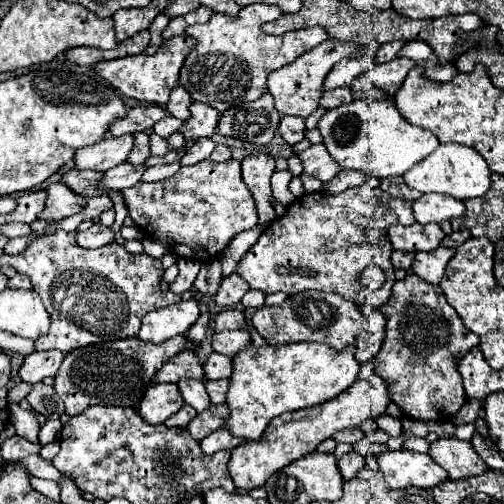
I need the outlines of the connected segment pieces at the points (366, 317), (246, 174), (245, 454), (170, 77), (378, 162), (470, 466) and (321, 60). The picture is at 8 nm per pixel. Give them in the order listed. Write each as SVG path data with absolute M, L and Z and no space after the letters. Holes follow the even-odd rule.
M305 290L301 294L293 294L281 306L261 306L259 310L253 312L251 324L265 338L267 344L321 342L321 344L331 346L333 350L343 350L343 348L355 344L355 348L357 348L357 360L361 364L373 360L373 354L379 352L383 336L385 336L385 316L379 314L377 310L371 310L371 314L365 314L365 312L359 310L357 304L353 304L351 300L345 300L339 294L325 294L325 292L313 292L313 290Z
M253 154L241 160L241 170L243 170L243 182L251 190L257 202L257 212L259 212L259 224L267 226L269 222L275 220L275 212L269 204L271 200L271 186L269 178L275 172L275 158L269 154Z
M373 374L367 382L357 380L349 390L345 390L341 396L337 396L329 402L323 402L323 404L317 404L317 406L311 406L311 408L305 408L305 410L295 410L295 412L273 418L273 422L269 422L265 434L257 442L255 440L245 442L245 444L237 446L231 452L229 472L231 472L231 478L233 478L235 486L239 490L253 490L253 488L263 486L271 474L275 474L283 466L299 460L301 456L313 452L323 440L331 438L337 430L357 428L357 426L361 426L363 420L369 418L369 414L373 414L371 418L383 416L389 402L391 402L391 398L387 394L385 380L379 378L379 374ZM367 388L369 388L371 398L375 398L377 406L369 406Z
M175 36L169 40L163 40L159 50L153 56L139 54L139 56L125 56L119 60L107 60L107 62L97 62L93 70L105 78L111 86L115 86L121 94L135 98L139 102L149 102L149 104L167 104L171 90L177 86L179 80L179 70L183 66L183 60L187 54L193 50L195 40L189 36Z
M353 100L339 108L327 110L319 120L317 130L323 136L327 152L343 170L359 170L379 180L403 176L439 146L439 140L431 130L405 122L393 106L393 100Z
M439 438L429 446L427 452L441 468L447 470L451 480L481 476L487 466L473 450L471 442L459 438Z
M327 40L319 46L315 46L313 50L301 54L295 62L275 70L269 74L269 80L267 80L267 90L271 92L273 100L275 100L275 108L279 110L279 114L287 116L301 116L301 118L307 118L313 110L317 110L319 106L319 98L323 96L323 80L325 76L329 74L329 70L343 58L351 56L353 52L357 52L361 46L357 44L349 44L349 42L333 42L333 40Z

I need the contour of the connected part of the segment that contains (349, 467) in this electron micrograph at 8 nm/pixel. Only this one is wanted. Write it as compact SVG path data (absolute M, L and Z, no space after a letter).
M351 450L339 458L339 470L345 480L351 480L357 474L357 470L363 468L363 464L365 464L365 458L355 450Z

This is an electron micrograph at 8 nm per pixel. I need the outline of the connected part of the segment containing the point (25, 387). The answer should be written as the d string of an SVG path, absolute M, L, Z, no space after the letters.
M27 382L13 384L13 388L9 390L9 396L7 396L7 402L9 402L9 404L13 404L13 402L21 402L29 392L31 392L31 384L27 384Z

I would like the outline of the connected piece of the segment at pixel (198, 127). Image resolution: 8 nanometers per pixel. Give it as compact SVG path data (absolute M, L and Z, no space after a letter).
M193 102L189 110L191 110L191 118L179 128L185 140L197 140L201 136L211 136L217 128L217 120L221 114L201 102Z

